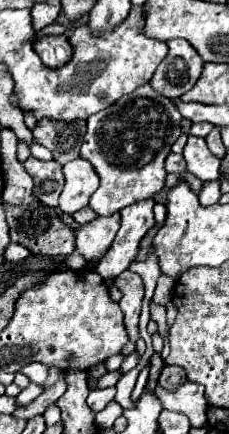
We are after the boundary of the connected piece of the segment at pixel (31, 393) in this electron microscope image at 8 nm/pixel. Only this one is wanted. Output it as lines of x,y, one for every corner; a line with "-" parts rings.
30,383
30,387
22,389
22,393
16,397
16,403
18,403
18,407
22,407
22,405
28,405
28,403
30,403
30,401
34,401
34,399
36,399
40,393
42,393
42,389
40,389
38,385

